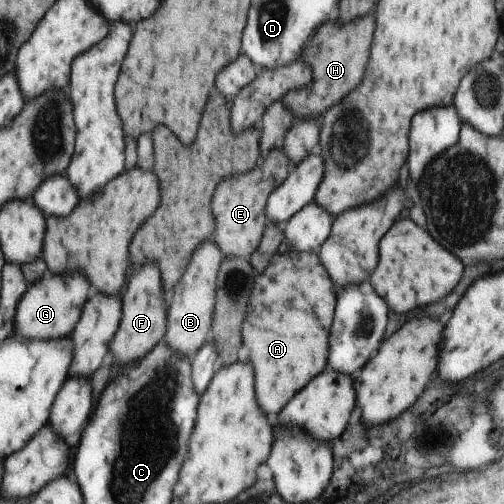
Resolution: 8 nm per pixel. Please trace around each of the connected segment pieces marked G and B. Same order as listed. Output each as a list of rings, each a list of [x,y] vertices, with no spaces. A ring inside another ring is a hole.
[[[63,274],[63,276],[42,276],[28,286],[16,312],[17,336],[39,340],[57,340],[70,336],[83,313],[83,302],[87,298],[89,284],[79,274]]]
[[[205,240],[196,248],[191,262],[183,272],[183,278],[172,287],[168,310],[168,334],[163,341],[181,352],[181,356],[196,355],[196,352],[211,338],[212,319],[216,310],[216,291],[220,266],[224,254],[215,241]]]

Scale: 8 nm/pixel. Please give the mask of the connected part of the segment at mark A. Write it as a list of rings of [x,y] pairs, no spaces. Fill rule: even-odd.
[[[286,251],[285,253],[274,253],[269,259],[267,266],[257,273],[256,280],[253,283],[253,292],[249,296],[251,302],[248,310],[248,315],[245,316],[243,332],[245,346],[247,346],[247,354],[249,360],[253,360],[253,364],[257,364],[257,400],[261,400],[261,409],[264,410],[265,415],[276,416],[297,391],[303,390],[305,384],[311,382],[313,376],[317,376],[319,372],[323,372],[325,368],[325,356],[327,356],[327,332],[329,332],[329,324],[331,324],[331,316],[333,316],[333,306],[335,306],[335,294],[333,294],[333,280],[329,276],[327,270],[321,264],[319,258],[316,256],[316,251]]]

